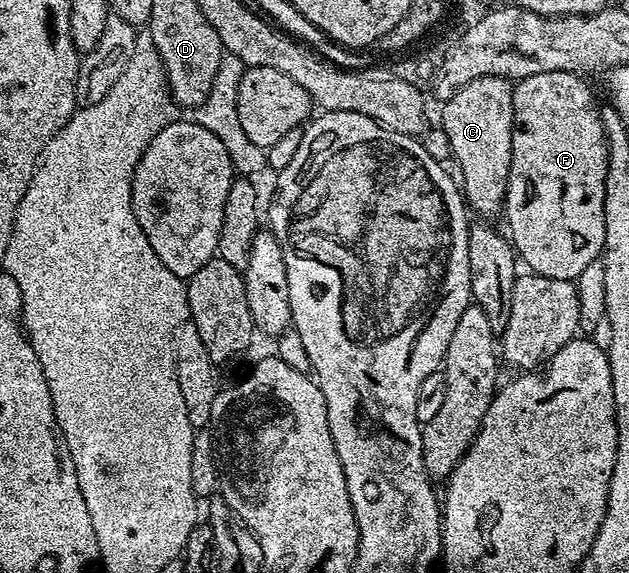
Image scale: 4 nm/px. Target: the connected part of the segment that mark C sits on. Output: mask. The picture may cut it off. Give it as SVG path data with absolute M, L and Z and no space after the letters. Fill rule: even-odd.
M478 77L462 85L441 106L438 123L450 137L452 159L460 166L458 179L465 204L480 217L499 216L504 210L512 160L512 89L513 84L502 77Z

